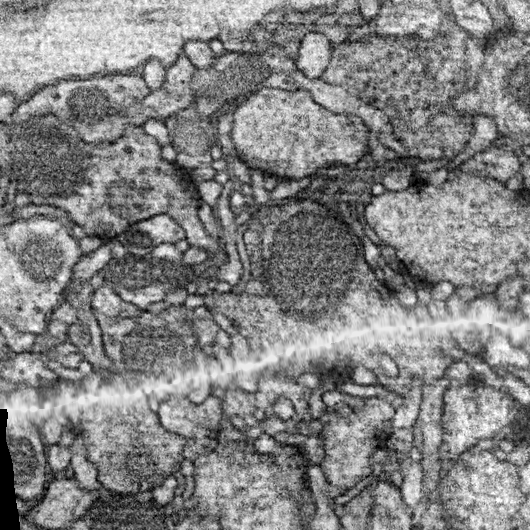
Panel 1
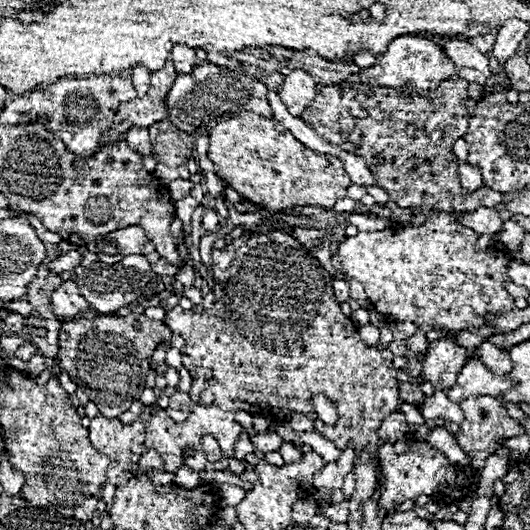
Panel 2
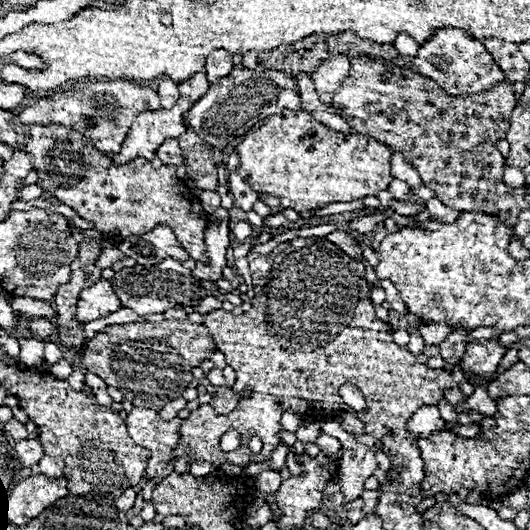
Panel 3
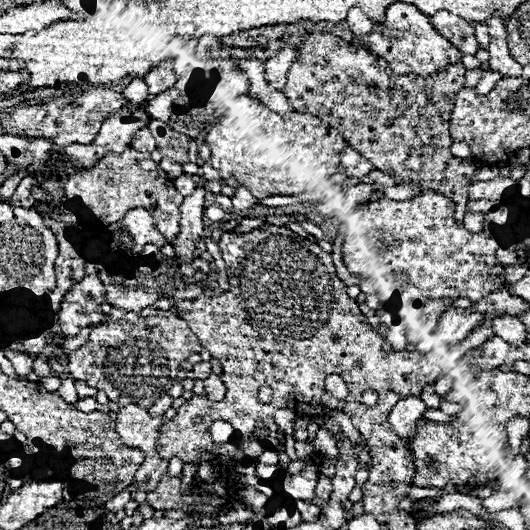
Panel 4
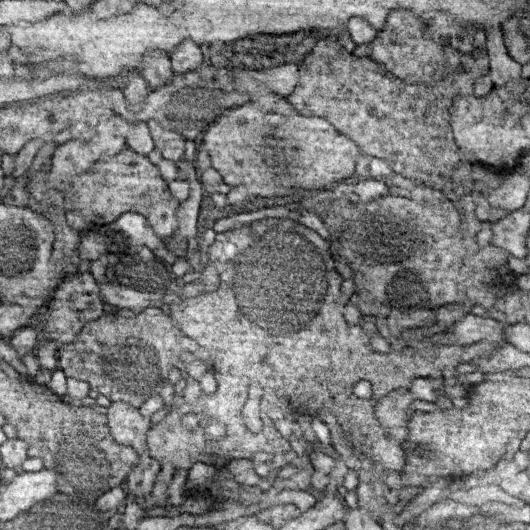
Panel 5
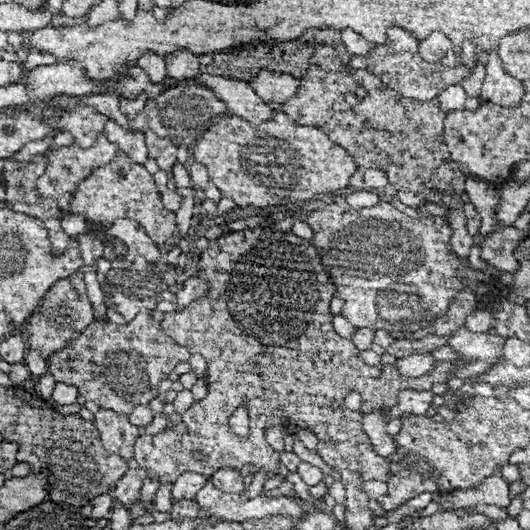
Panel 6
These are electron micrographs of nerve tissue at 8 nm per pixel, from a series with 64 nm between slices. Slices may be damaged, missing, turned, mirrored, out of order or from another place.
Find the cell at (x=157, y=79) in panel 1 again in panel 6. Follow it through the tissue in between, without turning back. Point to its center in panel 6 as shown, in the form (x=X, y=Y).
(x=131, y=108)

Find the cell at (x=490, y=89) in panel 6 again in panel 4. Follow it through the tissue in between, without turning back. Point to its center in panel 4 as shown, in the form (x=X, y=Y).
(x=500, y=62)

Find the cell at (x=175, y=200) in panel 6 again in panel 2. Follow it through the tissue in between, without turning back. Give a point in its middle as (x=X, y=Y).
(x=180, y=189)

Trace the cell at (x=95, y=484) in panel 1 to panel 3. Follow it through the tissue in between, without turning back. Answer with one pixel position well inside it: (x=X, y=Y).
(x=52, y=468)

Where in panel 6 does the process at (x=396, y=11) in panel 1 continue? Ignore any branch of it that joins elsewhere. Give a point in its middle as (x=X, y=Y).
(x=397, y=63)

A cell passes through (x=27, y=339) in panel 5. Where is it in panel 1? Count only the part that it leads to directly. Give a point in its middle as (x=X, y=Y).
(x=59, y=330)

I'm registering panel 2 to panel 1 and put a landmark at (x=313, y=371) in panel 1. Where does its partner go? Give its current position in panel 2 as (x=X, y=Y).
(x=246, y=408)

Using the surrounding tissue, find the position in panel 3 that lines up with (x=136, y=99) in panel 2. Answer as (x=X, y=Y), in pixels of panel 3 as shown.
(x=165, y=107)

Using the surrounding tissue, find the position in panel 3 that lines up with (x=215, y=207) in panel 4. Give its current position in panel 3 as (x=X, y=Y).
(x=242, y=226)

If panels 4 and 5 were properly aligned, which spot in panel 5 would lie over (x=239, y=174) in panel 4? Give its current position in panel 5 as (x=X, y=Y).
(x=238, y=171)

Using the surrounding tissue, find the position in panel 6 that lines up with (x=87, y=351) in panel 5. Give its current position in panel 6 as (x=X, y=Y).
(x=77, y=356)

